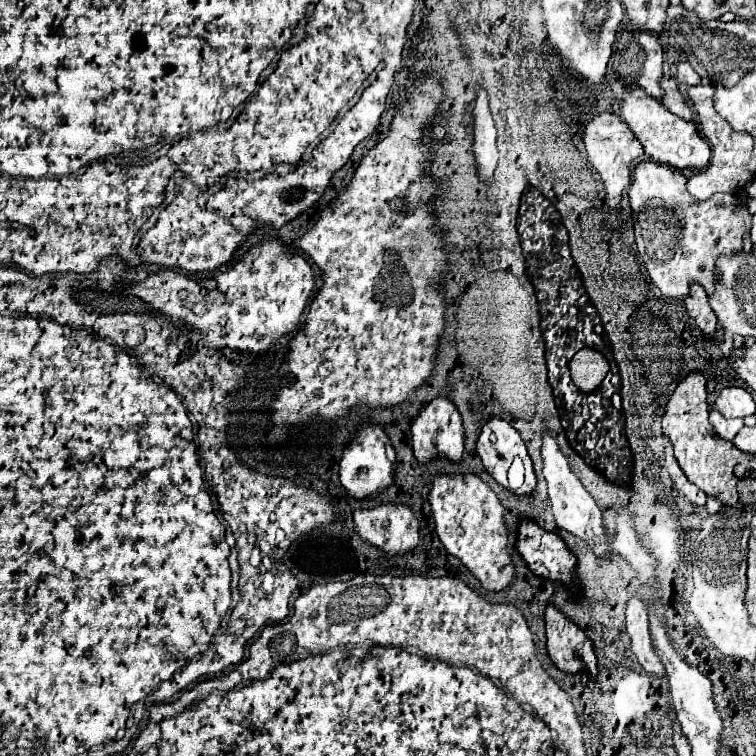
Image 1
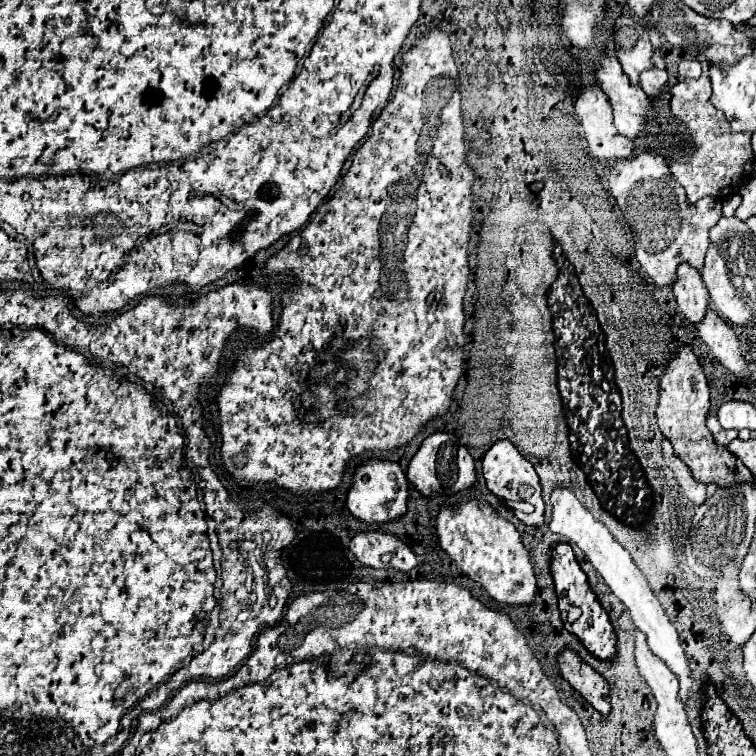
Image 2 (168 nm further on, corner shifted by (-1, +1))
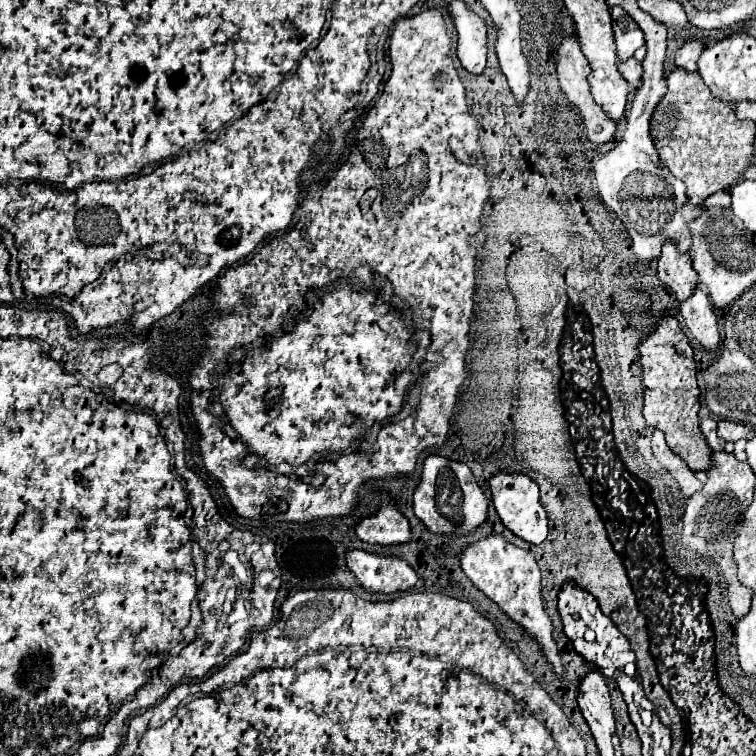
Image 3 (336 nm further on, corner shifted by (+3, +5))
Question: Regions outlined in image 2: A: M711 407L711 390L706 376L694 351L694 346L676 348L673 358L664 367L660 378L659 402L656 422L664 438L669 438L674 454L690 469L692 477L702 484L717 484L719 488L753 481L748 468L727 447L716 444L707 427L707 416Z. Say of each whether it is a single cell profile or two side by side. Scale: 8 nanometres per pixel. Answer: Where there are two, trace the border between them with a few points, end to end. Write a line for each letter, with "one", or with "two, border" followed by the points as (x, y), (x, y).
A: one

